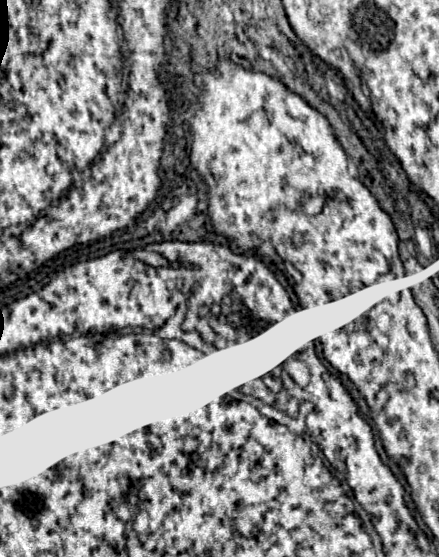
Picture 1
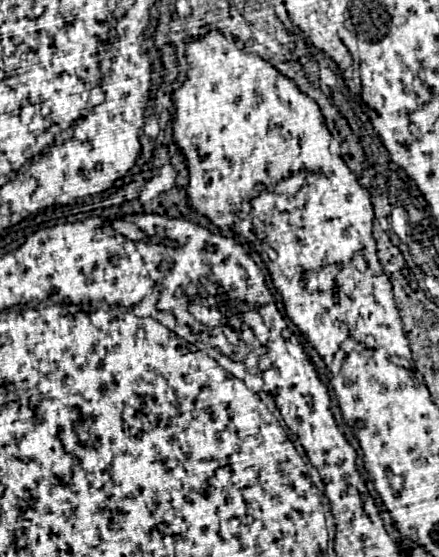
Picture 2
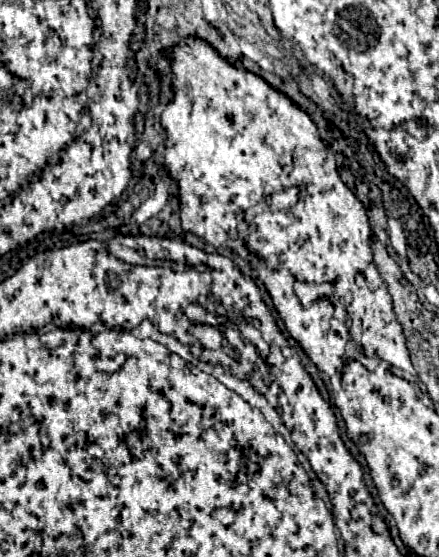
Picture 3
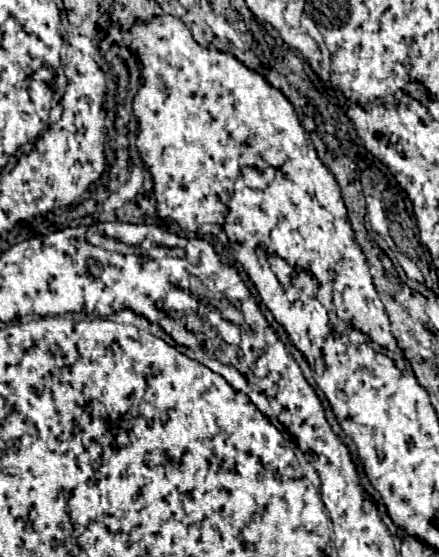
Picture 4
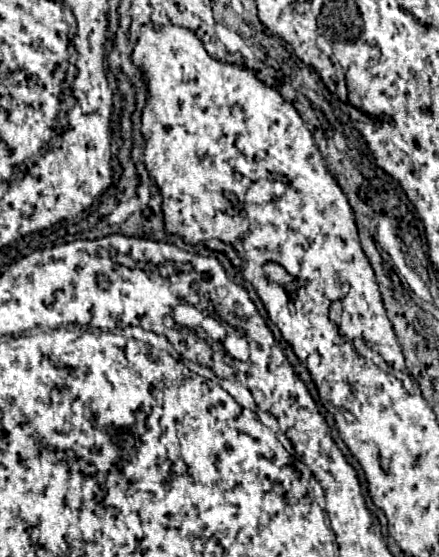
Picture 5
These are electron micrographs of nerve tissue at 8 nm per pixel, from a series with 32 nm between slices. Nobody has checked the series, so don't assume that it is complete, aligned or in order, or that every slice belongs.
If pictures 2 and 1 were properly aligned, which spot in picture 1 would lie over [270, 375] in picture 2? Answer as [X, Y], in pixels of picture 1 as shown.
[313, 418]

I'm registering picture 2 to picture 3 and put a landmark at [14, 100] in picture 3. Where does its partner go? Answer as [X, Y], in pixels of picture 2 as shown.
[22, 73]

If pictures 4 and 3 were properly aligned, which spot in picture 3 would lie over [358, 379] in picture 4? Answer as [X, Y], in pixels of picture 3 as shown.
[373, 401]

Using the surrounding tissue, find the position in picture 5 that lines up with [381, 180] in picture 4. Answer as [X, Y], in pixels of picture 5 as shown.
[392, 198]

